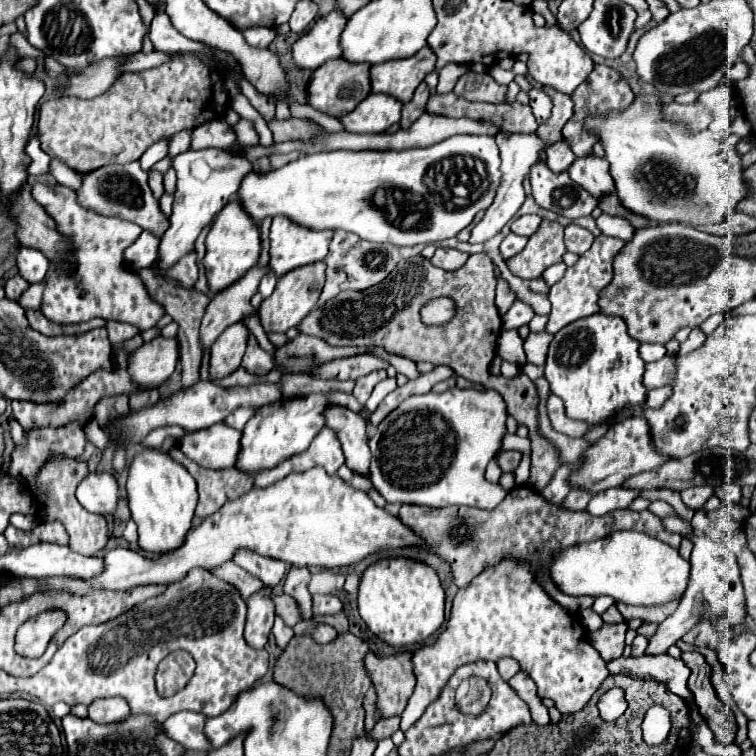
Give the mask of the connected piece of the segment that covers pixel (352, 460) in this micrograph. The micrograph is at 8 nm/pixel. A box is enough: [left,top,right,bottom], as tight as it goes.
[326,406,370,476]

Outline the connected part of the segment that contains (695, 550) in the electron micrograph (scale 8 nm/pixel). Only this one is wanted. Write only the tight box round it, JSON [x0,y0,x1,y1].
[646,536,746,654]

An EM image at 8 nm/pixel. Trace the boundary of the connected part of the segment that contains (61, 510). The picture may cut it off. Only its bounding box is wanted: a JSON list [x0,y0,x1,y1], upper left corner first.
[36,462,108,556]

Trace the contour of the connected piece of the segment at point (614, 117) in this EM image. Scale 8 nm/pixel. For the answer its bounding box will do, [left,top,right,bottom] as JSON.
[584,94,752,226]

